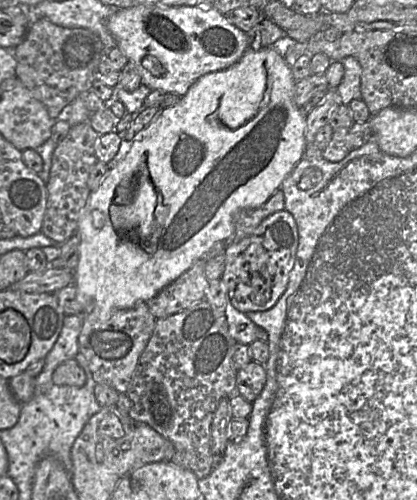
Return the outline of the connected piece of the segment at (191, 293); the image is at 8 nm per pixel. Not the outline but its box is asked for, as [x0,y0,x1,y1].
[146,259,208,319]

